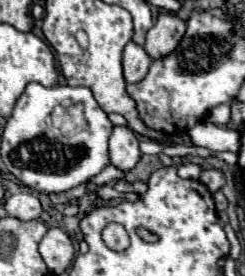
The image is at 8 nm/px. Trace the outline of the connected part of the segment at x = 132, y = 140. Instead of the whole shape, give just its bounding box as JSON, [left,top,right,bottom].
[109,125,141,171]

